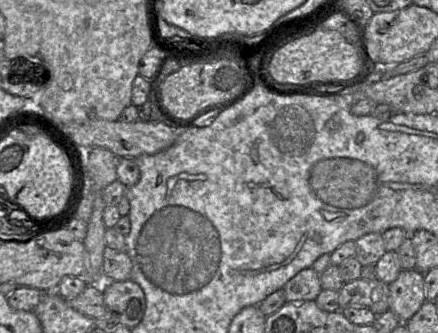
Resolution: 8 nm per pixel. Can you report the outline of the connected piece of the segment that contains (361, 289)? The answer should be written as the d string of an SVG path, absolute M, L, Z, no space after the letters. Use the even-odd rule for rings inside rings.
M358 278L345 283L338 293L340 310L350 306L366 307L376 315L389 310L388 284L378 279Z

